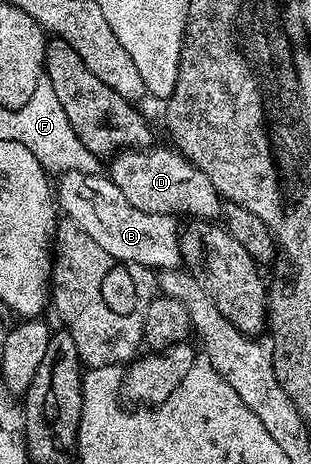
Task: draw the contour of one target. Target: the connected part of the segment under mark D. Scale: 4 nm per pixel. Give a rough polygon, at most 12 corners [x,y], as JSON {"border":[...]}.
{"border":[[167,147],[119,151],[108,176],[138,211],[214,220],[212,180]]}

